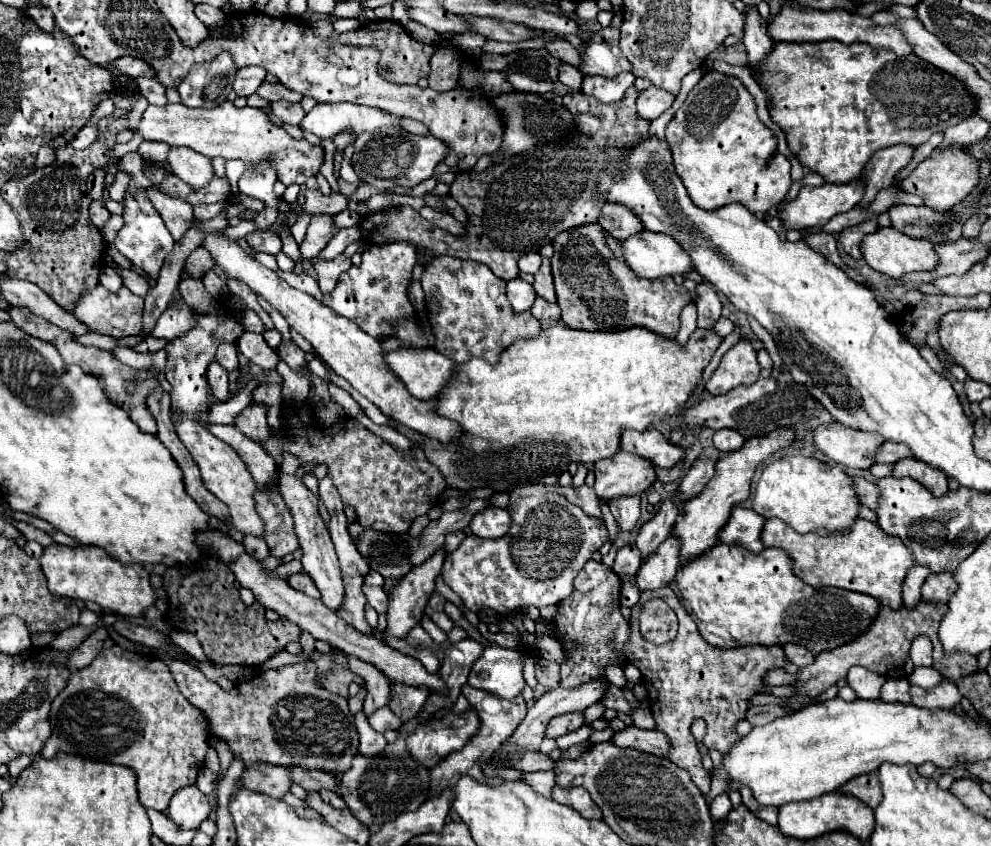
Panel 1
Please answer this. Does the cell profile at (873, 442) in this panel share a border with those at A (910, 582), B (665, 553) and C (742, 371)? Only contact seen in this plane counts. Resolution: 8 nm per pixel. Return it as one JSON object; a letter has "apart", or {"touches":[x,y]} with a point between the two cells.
{"A":"apart","B":"apart","C":"apart"}

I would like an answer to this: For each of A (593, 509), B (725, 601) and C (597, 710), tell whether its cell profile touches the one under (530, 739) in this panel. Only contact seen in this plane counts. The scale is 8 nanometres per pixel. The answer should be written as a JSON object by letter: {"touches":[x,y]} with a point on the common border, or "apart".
{"A":"apart","B":"apart","C":{"touches":[591,705]}}

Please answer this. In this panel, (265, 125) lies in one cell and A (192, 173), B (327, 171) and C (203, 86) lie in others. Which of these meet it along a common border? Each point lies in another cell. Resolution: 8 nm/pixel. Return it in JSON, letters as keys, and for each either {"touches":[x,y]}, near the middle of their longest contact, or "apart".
{"A":{"touches":[193,150]},"B":{"touches":[323,158]},"C":{"touches":[201,107]}}

